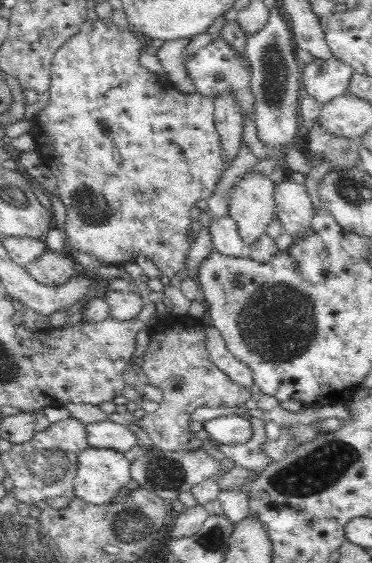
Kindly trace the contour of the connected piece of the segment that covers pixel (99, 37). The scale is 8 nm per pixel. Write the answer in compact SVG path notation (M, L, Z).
M100 19L93 25L86 24L79 34L67 41L55 55L51 69L49 87L50 100L48 104L32 119L33 127L30 134L37 144L37 150L42 161L51 169L57 179L60 199L64 203L67 216L65 217L66 245L79 253L90 255L100 263L109 263L115 266L123 265L127 261L135 261L140 255L149 257L166 279L171 279L178 272L187 271L187 255L193 243L188 241L188 229L191 220L191 211L201 199L205 200L215 191L217 184L227 169L225 150L222 139L216 126L214 116L214 97L200 93L187 93L177 89L175 85L167 85L163 77L145 69L140 63L141 54L146 51L144 46L134 36L134 32L121 30L116 26L109 26Z

